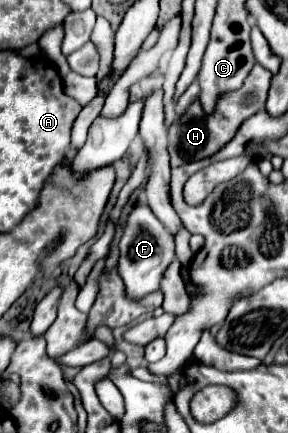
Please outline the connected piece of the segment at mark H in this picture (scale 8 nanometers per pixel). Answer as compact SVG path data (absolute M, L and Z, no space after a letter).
M256 64L252 68L250 76L246 78L244 86L238 92L230 92L228 96L222 96L222 100L216 106L216 112L210 114L210 116L206 116L200 102L196 100L188 108L188 112L180 118L180 122L168 130L170 164L172 166L182 166L186 162L194 162L194 160L202 160L206 156L212 156L214 152L218 152L218 148L224 148L234 138L234 132L238 132L242 122L246 122L256 112L264 110L268 88L270 88L270 76L272 76L270 70Z

